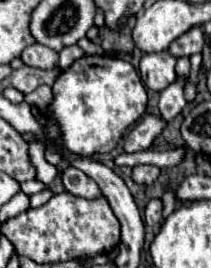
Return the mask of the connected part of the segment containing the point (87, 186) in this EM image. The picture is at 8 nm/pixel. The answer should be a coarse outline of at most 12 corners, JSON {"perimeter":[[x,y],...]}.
{"perimeter":[[76,168],[62,172],[62,184],[74,196],[100,196],[98,184]]}

